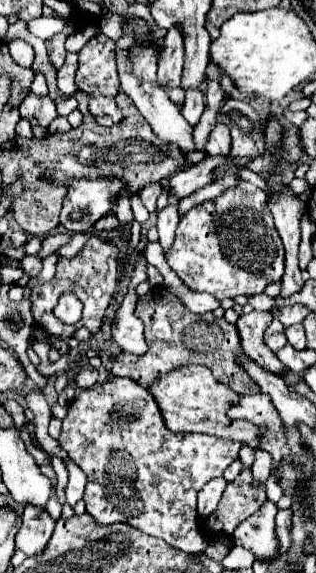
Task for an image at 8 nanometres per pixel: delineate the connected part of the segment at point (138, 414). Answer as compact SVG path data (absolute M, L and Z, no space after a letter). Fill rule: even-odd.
M113 377L91 389L81 389L71 401L69 413L63 419L59 445L87 475L83 495L87 513L91 513L103 525L119 521L137 527L185 553L203 553L209 545L197 525L197 493L207 481L223 475L231 461L239 457L241 447L239 441L221 439L207 433L169 431L163 423L159 405L151 397L151 391L127 377Z

